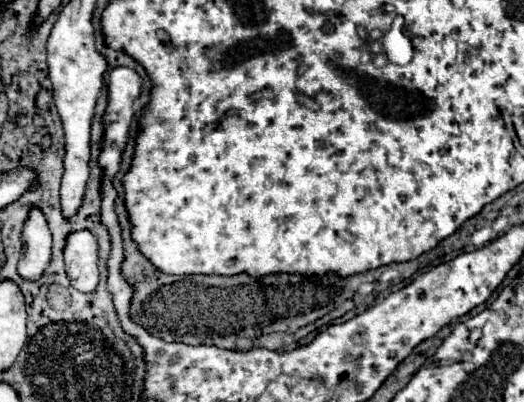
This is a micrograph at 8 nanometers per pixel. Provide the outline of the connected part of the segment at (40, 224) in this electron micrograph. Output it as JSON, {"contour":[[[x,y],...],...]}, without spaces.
{"contour":[[[32,207],[22,227],[22,251],[18,273],[24,279],[38,279],[50,261],[50,229],[44,213]]]}

